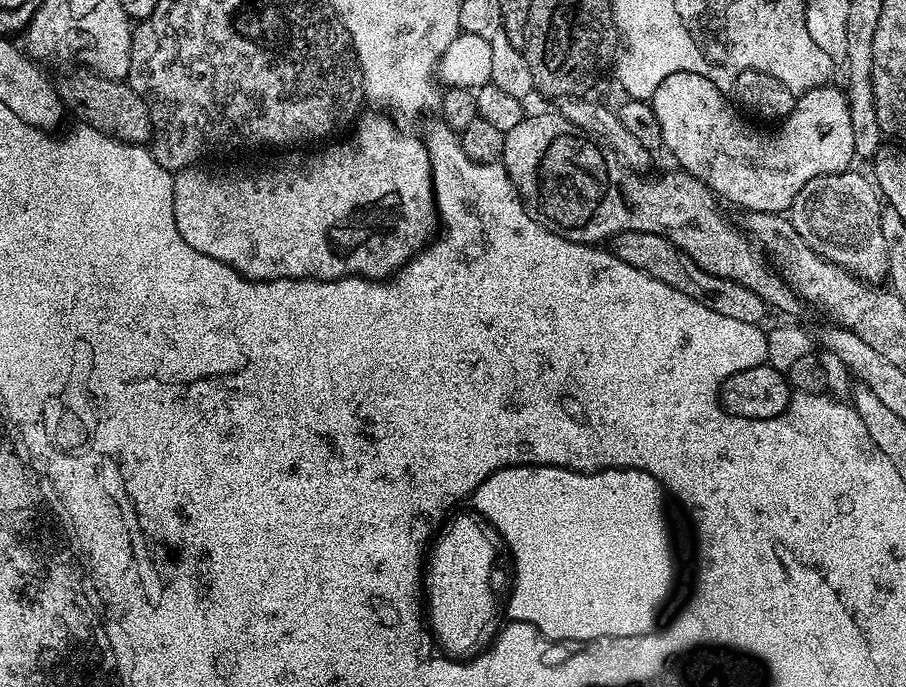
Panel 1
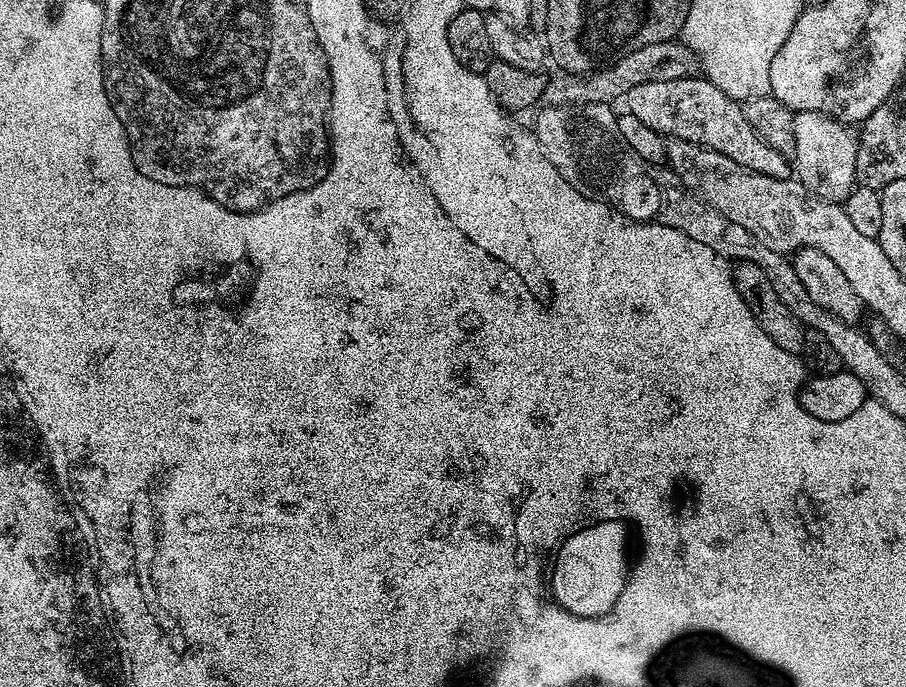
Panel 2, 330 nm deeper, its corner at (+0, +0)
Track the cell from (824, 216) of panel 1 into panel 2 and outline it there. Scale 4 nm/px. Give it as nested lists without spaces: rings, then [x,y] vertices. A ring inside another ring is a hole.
[[[820,112],[794,115],[794,176],[815,199],[843,205],[856,183],[856,141],[853,129]]]

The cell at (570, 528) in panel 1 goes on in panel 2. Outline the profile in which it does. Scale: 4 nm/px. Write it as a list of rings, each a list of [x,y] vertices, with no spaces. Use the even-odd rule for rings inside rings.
[[[620,520],[596,521],[579,527],[561,545],[550,570],[556,603],[580,617],[600,617],[613,608],[630,572],[630,562],[626,560],[627,531],[627,525]]]

